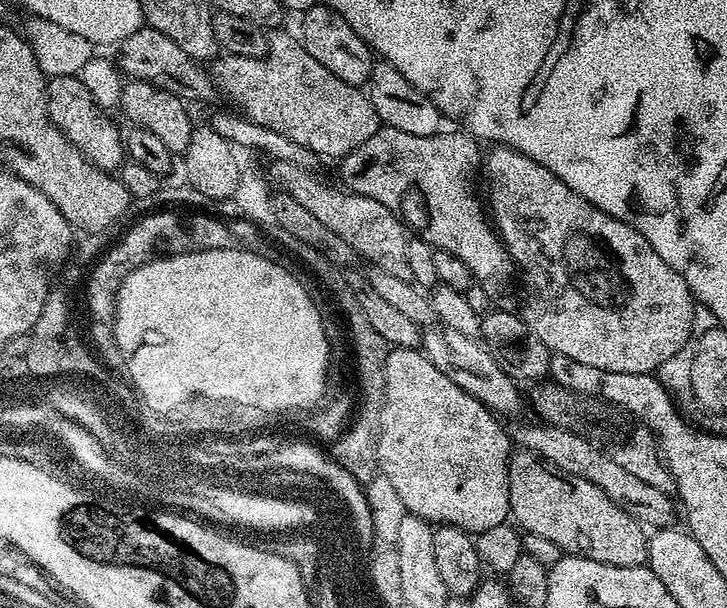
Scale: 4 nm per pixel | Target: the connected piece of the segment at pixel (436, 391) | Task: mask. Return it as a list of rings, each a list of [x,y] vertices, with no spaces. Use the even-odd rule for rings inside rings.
[[[392,348],[388,353],[384,363],[384,373],[386,374],[386,406],[382,410],[382,430],[377,440],[378,462],[380,463],[379,475],[390,478],[390,483],[394,485],[394,490],[402,497],[402,506],[405,513],[427,520],[433,526],[449,524],[455,528],[461,528],[469,534],[479,534],[492,529],[493,526],[505,523],[509,519],[508,503],[510,502],[510,486],[508,485],[508,458],[514,451],[513,441],[504,433],[504,428],[499,424],[497,413],[487,408],[478,398],[466,394],[434,362],[430,362],[424,357],[423,351],[415,348]]]

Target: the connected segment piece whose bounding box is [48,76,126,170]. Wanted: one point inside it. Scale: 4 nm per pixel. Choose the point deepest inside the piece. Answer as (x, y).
(71, 107)

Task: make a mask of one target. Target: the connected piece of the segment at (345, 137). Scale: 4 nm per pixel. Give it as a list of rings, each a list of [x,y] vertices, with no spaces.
[[[276,30],[269,35],[268,52],[265,56],[246,58],[224,54],[211,61],[212,83],[216,85],[217,93],[221,97],[225,96],[239,115],[247,117],[258,126],[278,131],[283,137],[290,138],[298,146],[304,146],[317,157],[348,156],[356,147],[362,146],[362,142],[369,140],[382,126],[374,106],[368,101],[367,91],[361,90],[357,85],[342,82],[342,78],[330,74],[330,70],[326,70],[322,62],[306,54],[299,35],[292,33],[291,36],[284,31]]]

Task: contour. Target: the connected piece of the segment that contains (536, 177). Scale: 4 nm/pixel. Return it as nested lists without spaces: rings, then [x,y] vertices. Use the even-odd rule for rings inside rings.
[[[492,146],[489,149],[489,152],[488,149],[486,152],[486,176],[488,172],[486,204],[490,209],[495,231],[510,254],[513,265],[518,269],[518,284],[524,287],[524,301],[521,302],[520,308],[518,307],[518,314],[526,322],[526,326],[530,326],[530,330],[534,334],[538,334],[538,338],[542,338],[549,353],[574,358],[574,362],[586,362],[586,366],[598,366],[598,370],[614,370],[622,374],[642,374],[643,372],[655,373],[656,368],[662,367],[663,364],[665,367],[678,353],[685,351],[694,336],[692,327],[696,324],[698,305],[693,300],[692,292],[686,286],[686,282],[677,272],[670,270],[670,266],[666,266],[666,262],[662,262],[662,257],[654,250],[654,246],[650,246],[650,242],[646,242],[646,238],[642,238],[642,234],[638,234],[638,230],[634,230],[626,222],[598,210],[598,206],[594,206],[590,202],[586,202],[586,198],[574,194],[574,190],[570,190],[570,186],[566,186],[566,182],[562,182],[562,178],[550,174],[550,170],[546,170],[546,166],[534,162],[534,158],[513,148]]]

